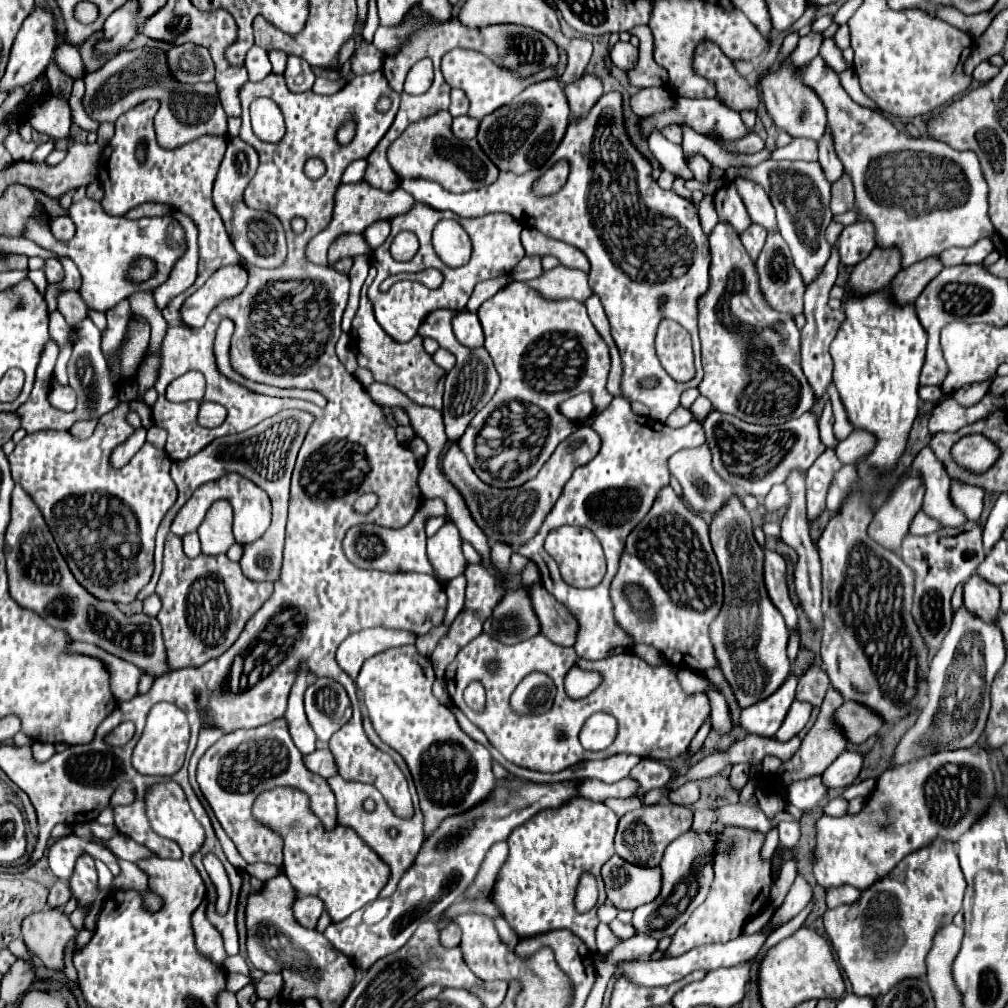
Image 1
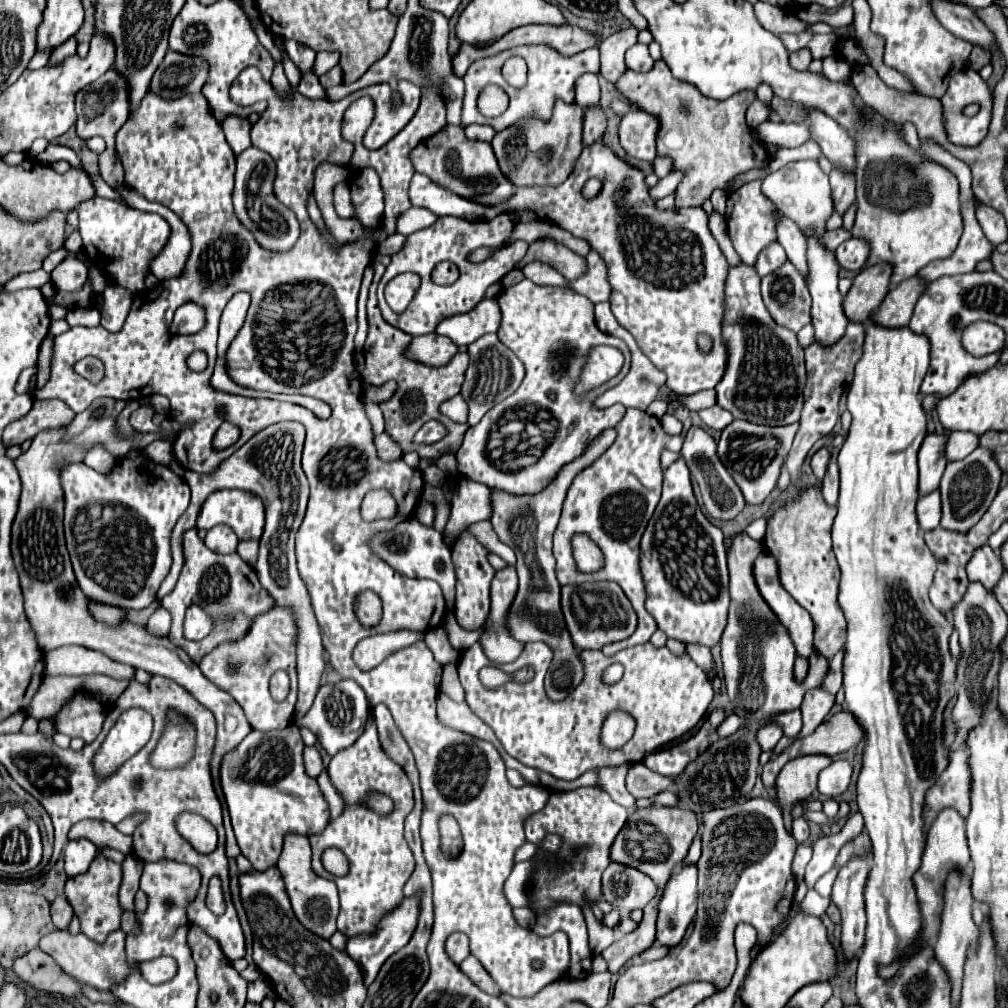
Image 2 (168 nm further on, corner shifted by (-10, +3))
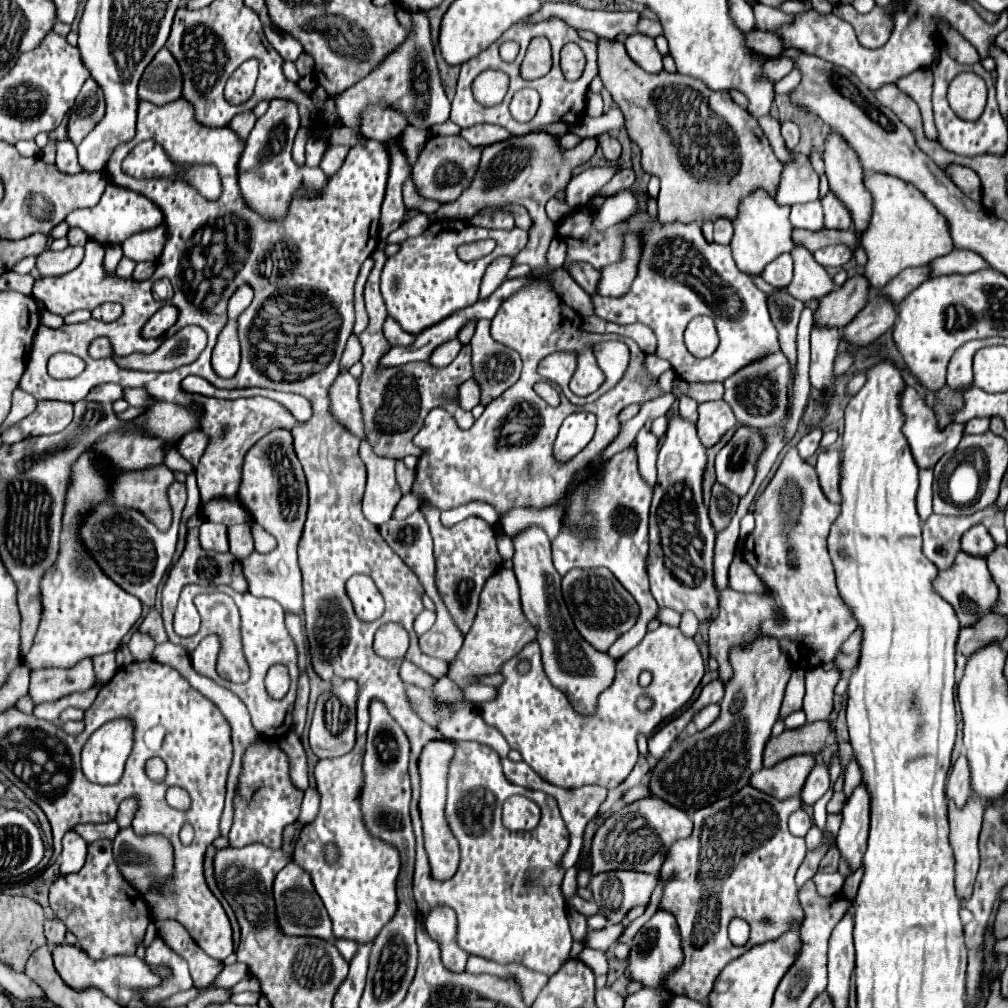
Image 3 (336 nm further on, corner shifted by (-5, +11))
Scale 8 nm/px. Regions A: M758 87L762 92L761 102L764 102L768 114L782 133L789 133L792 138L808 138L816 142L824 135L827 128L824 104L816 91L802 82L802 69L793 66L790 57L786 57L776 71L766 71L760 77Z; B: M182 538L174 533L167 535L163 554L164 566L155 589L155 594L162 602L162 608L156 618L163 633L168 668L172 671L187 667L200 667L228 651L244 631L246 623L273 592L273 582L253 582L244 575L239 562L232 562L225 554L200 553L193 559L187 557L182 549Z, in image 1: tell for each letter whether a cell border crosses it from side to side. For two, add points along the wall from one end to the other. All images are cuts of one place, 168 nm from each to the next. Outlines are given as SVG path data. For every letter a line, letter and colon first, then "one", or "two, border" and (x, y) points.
A: one
B: one

